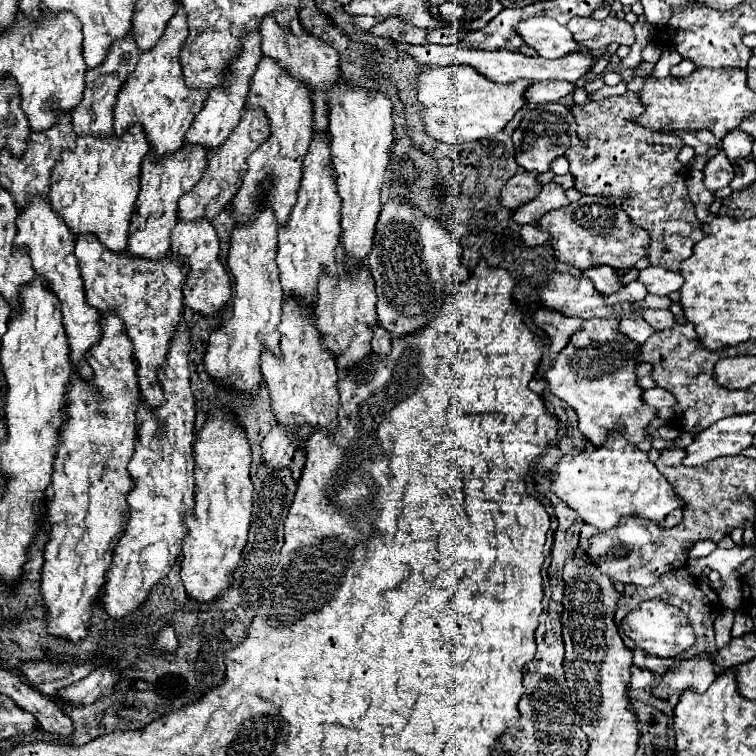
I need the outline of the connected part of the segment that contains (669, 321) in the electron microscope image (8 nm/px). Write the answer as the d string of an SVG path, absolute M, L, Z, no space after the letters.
M643 308L641 318L651 324L655 330L665 330L671 328L675 324L675 318L671 314L671 310L651 310L651 308Z

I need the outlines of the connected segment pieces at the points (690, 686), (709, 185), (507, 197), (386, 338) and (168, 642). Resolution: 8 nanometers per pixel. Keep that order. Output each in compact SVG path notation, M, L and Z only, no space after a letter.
M703 654L703 656L695 656L693 660L681 660L673 664L661 676L661 682L651 688L651 694L659 700L673 702L685 690L691 690L695 694L705 692L705 688L715 678L717 678L717 672L713 666L713 654Z
M721 150L717 156L713 156L707 166L703 168L703 184L707 190L715 192L719 188L729 186L729 182L735 178L733 164L729 162L727 154Z
M517 172L513 178L507 180L507 184L501 188L499 200L505 208L515 210L521 204L537 198L537 194L541 192L541 186L535 182L535 172Z
M375 326L371 344L373 344L373 352L377 354L377 360L383 360L391 352L391 336L381 326Z
M167 626L165 630L161 630L157 636L155 636L155 646L159 650L167 650L167 652L173 652L177 648L177 634L173 632L171 626Z

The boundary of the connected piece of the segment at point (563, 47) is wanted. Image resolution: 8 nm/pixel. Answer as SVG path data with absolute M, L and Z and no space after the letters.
M527 18L513 26L523 42L537 50L539 56L553 60L579 50L571 32L551 18Z

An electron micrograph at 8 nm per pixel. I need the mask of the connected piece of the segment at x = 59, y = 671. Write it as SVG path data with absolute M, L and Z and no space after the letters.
M27 662L21 666L21 672L29 686L37 688L41 694L55 696L55 692L65 686L85 678L93 672L95 666L79 666L79 664L43 664L43 662Z

